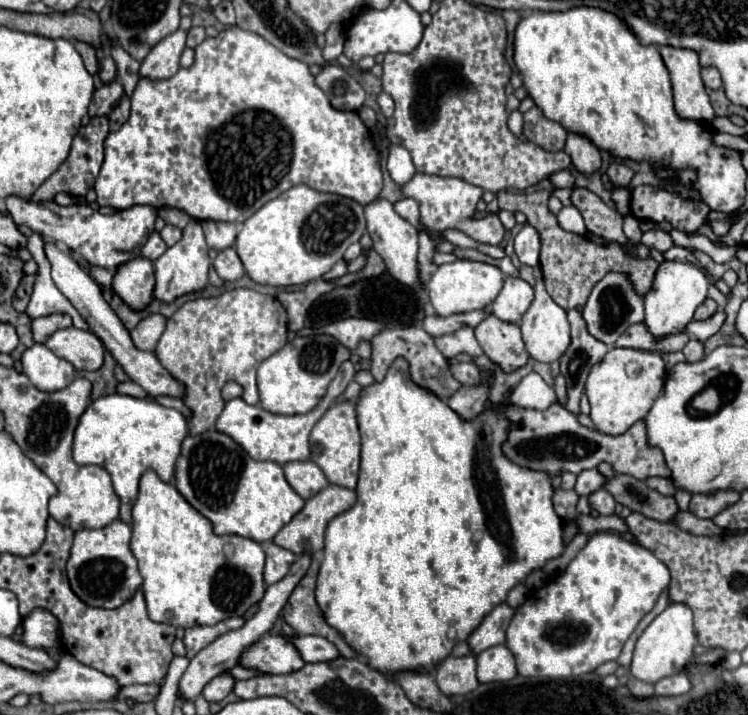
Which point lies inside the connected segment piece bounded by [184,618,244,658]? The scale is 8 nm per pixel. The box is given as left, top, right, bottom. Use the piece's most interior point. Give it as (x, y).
(198, 637)

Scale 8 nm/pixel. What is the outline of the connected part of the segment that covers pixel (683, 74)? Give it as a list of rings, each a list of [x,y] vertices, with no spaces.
[[[662,46],[660,54],[670,72],[676,114],[684,120],[702,120],[702,124],[710,124],[714,120],[714,110],[700,78],[698,54],[672,46]]]

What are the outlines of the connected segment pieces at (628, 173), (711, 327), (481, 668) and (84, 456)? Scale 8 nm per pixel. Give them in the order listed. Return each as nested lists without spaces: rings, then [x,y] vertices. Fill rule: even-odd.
[[[612,162],[610,166],[608,166],[608,172],[606,172],[608,176],[610,176],[610,182],[618,188],[618,186],[628,186],[630,184],[630,180],[632,180],[632,176],[634,176],[634,172],[626,166],[626,164],[618,164],[618,162]]]
[[[718,310],[714,312],[714,316],[710,316],[708,320],[692,320],[688,326],[686,326],[686,332],[690,332],[694,338],[698,338],[700,342],[704,342],[706,338],[710,338],[712,334],[716,334],[720,330],[724,322],[724,312]]]
[[[494,646],[476,656],[480,682],[506,682],[516,676],[514,654],[504,646]]]
[[[116,392],[100,396],[88,404],[88,408],[78,418],[72,450],[74,460],[80,466],[102,466],[112,476],[116,494],[120,498],[134,500],[138,496],[138,480],[150,468],[156,470],[164,482],[172,482],[174,464],[186,436],[188,424],[178,410]]]

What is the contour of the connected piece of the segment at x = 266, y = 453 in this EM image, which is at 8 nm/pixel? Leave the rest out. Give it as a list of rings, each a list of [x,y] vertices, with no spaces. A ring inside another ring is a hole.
[[[346,360],[346,364],[342,364],[338,376],[328,386],[328,392],[322,398],[322,402],[314,410],[310,410],[306,414],[280,416],[280,414],[272,414],[272,412],[264,410],[258,404],[252,406],[252,404],[246,404],[242,398],[232,398],[232,400],[226,402],[222,414],[218,416],[216,430],[230,436],[254,460],[272,460],[272,462],[278,462],[278,464],[286,464],[286,462],[294,462],[294,460],[308,460],[310,458],[310,442],[308,442],[310,430],[324,416],[324,412],[330,408],[330,404],[344,392],[348,382],[354,378],[354,372],[356,372],[354,364],[350,360]]]

